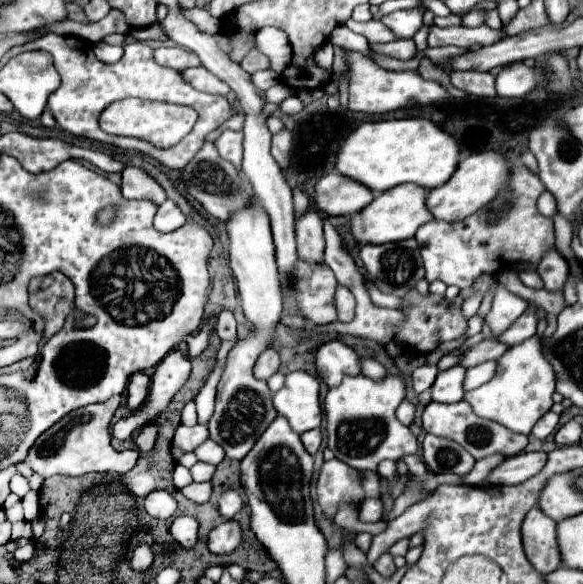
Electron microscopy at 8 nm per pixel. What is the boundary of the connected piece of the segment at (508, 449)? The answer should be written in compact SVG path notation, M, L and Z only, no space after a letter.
M466 400L454 402L454 404L440 404L440 402L430 402L422 414L422 426L426 432L442 436L442 438L452 438L454 442L458 442L460 446L464 446L476 460L486 458L490 454L502 454L502 456L516 456L520 454L526 444L528 444L528 436L524 434L516 434L512 430L508 430L502 424L496 424L492 420L484 420L478 418L472 412L472 406Z

